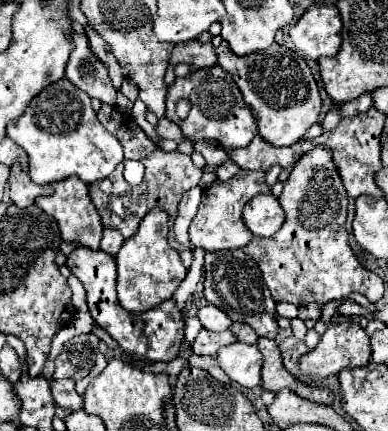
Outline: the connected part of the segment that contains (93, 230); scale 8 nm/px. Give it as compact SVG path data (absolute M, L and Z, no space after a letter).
M70 176L66 180L52 184L52 194L50 196L38 196L36 206L42 208L48 216L52 216L58 222L62 240L76 242L76 244L88 246L92 250L96 250L100 246L102 222L100 222L100 216L98 216L96 208L92 206L92 200L88 196L88 186L78 176Z

